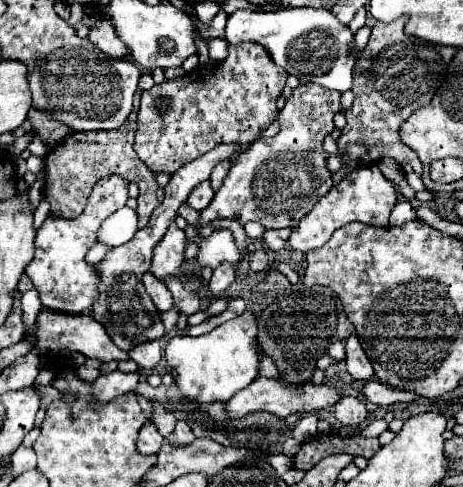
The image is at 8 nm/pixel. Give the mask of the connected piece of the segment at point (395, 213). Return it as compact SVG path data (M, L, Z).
M400 202L394 206L392 210L392 216L390 216L390 224L392 226L402 226L410 220L418 220L418 214L416 214L416 208L410 204L410 202Z

